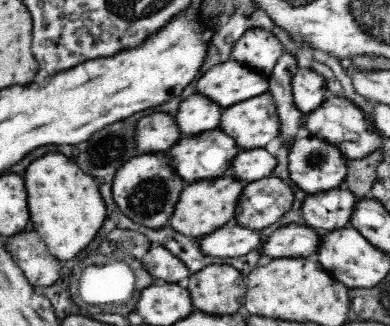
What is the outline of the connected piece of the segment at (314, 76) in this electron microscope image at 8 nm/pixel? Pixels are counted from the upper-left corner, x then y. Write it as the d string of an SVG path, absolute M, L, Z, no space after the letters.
M298 68L292 77L292 100L303 114L318 109L327 97L325 94L322 76L314 70Z

